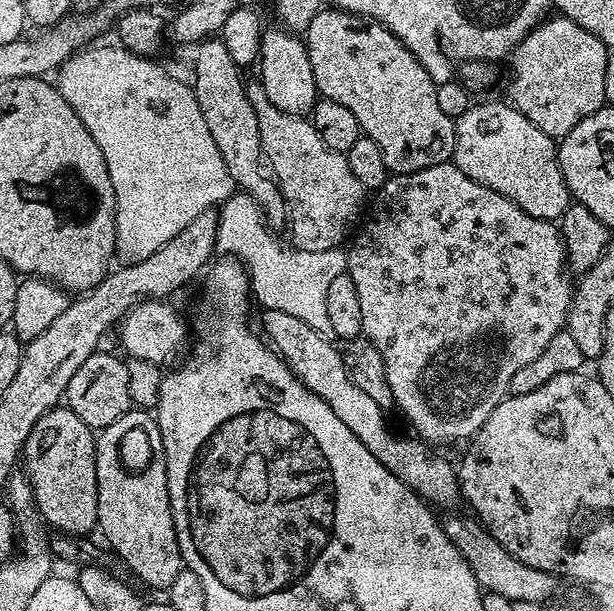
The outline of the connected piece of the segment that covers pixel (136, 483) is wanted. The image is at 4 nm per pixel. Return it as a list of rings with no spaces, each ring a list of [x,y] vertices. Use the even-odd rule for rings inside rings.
[[[129,411],[126,415],[122,415],[122,419],[110,423],[110,427],[99,430],[96,438],[96,470],[98,471],[98,519],[96,523],[99,532],[104,532],[104,537],[108,540],[107,548],[119,560],[120,557],[124,560],[125,567],[138,580],[145,581],[152,589],[168,590],[170,583],[174,583],[182,562],[168,494],[164,444],[155,416],[148,411]],[[140,429],[148,429],[148,466],[145,469],[140,469],[144,465],[144,457],[140,454],[144,449],[144,433]]]

